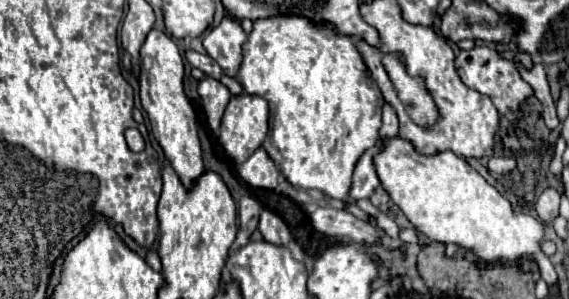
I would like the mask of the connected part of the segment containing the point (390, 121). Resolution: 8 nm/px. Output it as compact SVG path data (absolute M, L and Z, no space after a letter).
M384 103L384 107L382 107L380 135L382 135L382 139L392 137L392 135L398 135L398 117L396 117L396 111L392 109L390 103Z

